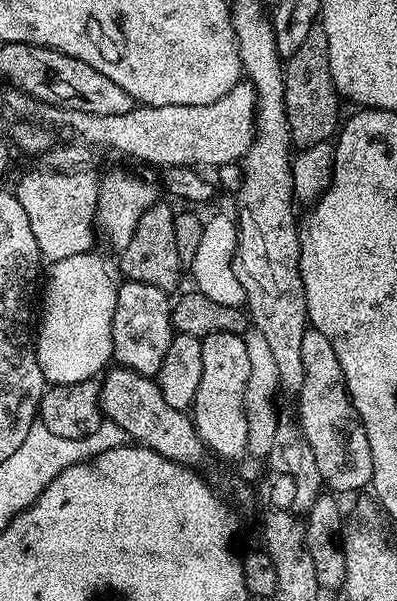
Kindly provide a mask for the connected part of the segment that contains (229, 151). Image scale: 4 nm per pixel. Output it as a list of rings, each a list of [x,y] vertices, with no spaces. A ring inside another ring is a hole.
[[[240,79],[230,93],[226,93],[221,99],[204,105],[139,105],[127,113],[114,113],[113,115],[86,113],[76,109],[58,107],[47,107],[42,111],[44,112],[42,120],[48,126],[68,125],[79,136],[76,138],[82,139],[88,146],[104,145],[107,149],[116,149],[117,152],[124,153],[127,157],[136,157],[137,160],[144,161],[147,165],[159,165],[158,167],[202,167],[201,165],[218,167],[223,164],[242,162],[243,156],[247,154],[253,143],[256,130],[255,89],[246,79]]]

